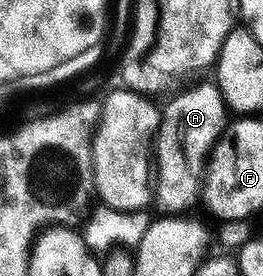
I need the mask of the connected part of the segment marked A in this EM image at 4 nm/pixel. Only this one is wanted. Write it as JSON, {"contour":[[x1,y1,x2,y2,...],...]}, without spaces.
{"contour":[[217,84,193,85,186,87,191,89,175,92,169,98,171,101,161,106,156,140,152,146,156,158,156,201,170,215,185,214,193,210,190,208,194,204,199,204,210,155,228,125,228,106]]}

